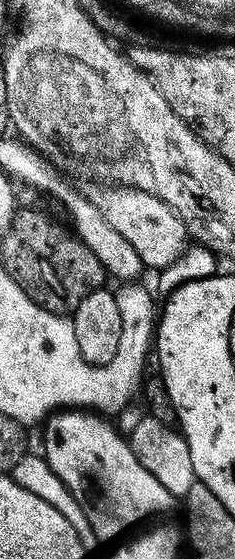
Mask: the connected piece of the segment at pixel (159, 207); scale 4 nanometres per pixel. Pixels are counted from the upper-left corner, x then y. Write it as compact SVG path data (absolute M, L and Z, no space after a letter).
M123 184L117 189L112 185L92 185L86 189L86 195L96 204L98 211L102 211L106 223L134 246L145 267L153 271L164 269L180 258L186 248L184 240L189 240L190 234L180 216L162 199L135 189L131 184Z

